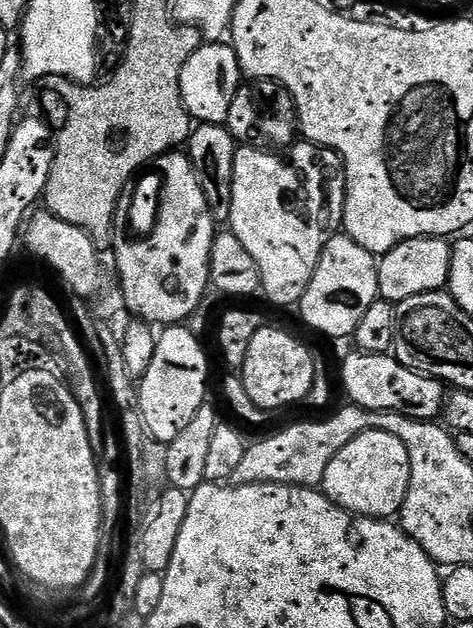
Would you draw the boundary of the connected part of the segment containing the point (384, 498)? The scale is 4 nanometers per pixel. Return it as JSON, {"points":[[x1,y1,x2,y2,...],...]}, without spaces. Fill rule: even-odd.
{"points":[[370,430,358,434,338,454,330,458,330,466,326,466,322,491,330,502,334,502,340,508,348,512,354,512,357,516,375,516,377,518,392,518,397,515,406,502,406,494,410,486,410,454,406,446,402,446,399,438,394,438,392,432,382,430]]}

